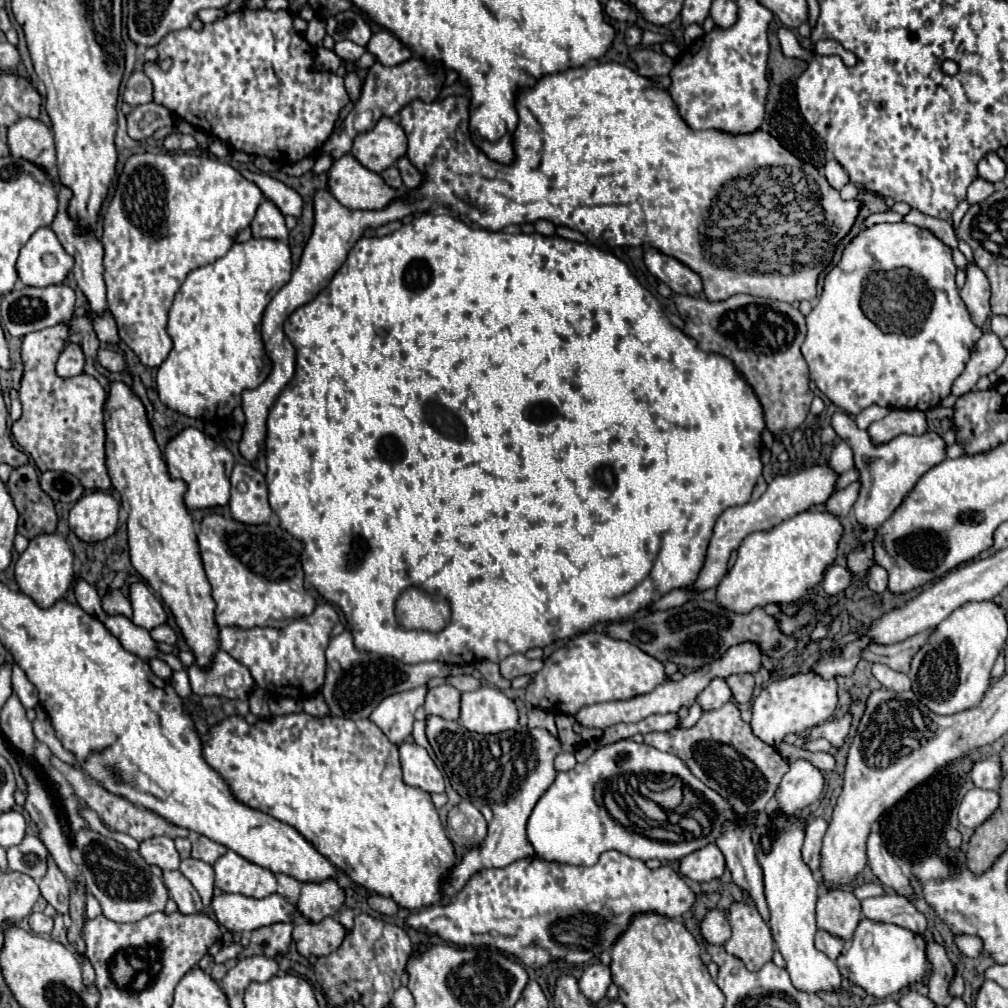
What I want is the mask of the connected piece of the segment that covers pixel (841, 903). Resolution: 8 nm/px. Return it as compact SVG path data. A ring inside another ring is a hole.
M830 888L818 898L816 906L818 928L850 942L860 920L862 920L860 900L850 890Z

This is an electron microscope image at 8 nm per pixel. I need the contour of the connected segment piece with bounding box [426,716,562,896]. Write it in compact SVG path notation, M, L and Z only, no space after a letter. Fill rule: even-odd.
M430 716L426 726L428 740L440 760L446 776L450 778L452 788L476 806L490 806L494 812L492 822L488 824L488 836L482 844L472 848L460 864L450 872L442 890L444 896L452 896L462 890L468 878L482 868L504 868L516 860L528 858L534 854L526 838L526 822L532 814L532 808L540 796L550 788L556 778L554 758L562 752L560 738L550 734L544 728L522 728L508 730L500 734L476 734L468 732L462 724L444 720L440 716ZM536 754L536 766L534 766Z

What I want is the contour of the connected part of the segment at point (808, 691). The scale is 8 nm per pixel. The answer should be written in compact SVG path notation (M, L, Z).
M812 672L772 680L754 700L750 728L758 740L778 748L786 734L800 734L826 722L836 708L836 680L824 680Z

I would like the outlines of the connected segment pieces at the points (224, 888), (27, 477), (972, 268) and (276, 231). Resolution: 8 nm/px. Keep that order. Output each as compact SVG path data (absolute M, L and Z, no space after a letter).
M228 850L214 864L214 884L222 892L264 898L276 892L276 876L258 864L248 862L240 854Z
M32 464L14 468L8 490L18 508L18 532L28 540L56 530L56 510L52 498L38 484L38 470Z
M974 262L966 264L966 282L960 288L960 296L966 302L972 320L982 326L990 316L990 284L984 272Z
M264 200L252 220L252 236L260 238L274 238L274 240L288 240L288 228L284 224L282 212L270 202Z

